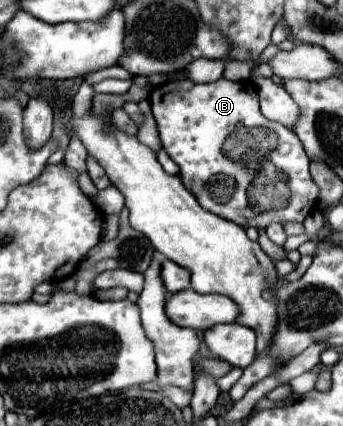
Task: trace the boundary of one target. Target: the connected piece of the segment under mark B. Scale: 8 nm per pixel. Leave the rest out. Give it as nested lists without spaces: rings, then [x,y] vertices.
[[[226,78],[210,84],[192,84],[190,80],[168,82],[152,90],[150,102],[166,152],[180,166],[180,178],[184,186],[194,192],[200,206],[206,210],[244,228],[266,228],[272,222],[304,222],[306,214],[316,208],[318,188],[310,178],[308,156],[298,136],[282,124],[268,120],[260,112],[258,92],[252,82],[232,82]]]

